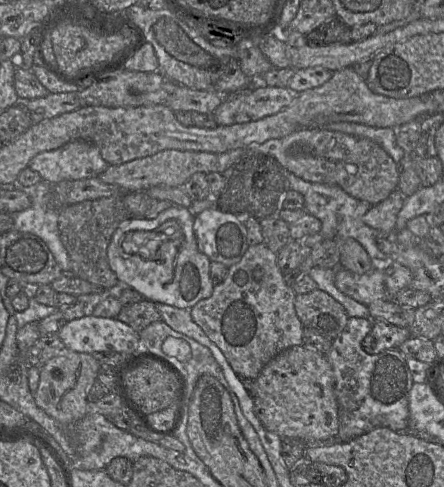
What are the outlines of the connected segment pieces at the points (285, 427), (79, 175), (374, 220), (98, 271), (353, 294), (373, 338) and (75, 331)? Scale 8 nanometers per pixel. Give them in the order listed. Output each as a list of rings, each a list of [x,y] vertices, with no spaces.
[[[304,344],[271,359],[253,380],[254,412],[262,425],[281,438],[302,441],[334,440],[339,429],[335,376],[326,355]]]
[[[72,140],[58,149],[41,152],[33,157],[28,164],[28,168],[37,172],[43,180],[53,185],[66,180],[78,181],[98,177],[108,167],[109,164],[102,158],[99,148],[85,140]]]
[[[399,189],[394,190],[384,201],[373,205],[363,216],[366,225],[382,234],[393,234],[397,216],[403,207],[405,196]]]
[[[125,193],[69,204],[59,210],[59,234],[71,261],[71,272],[105,290],[119,282],[110,268],[107,250],[116,229],[132,218],[124,203]]]
[[[340,266],[336,269],[334,283],[342,293],[367,306],[376,300],[393,299],[387,295],[382,270],[359,275]]]
[[[372,320],[372,329],[362,341],[363,349],[376,354],[390,348],[398,348],[411,337],[408,328],[396,326],[384,320]]]
[[[84,316],[66,322],[57,332],[67,350],[84,353],[140,350],[140,335],[117,318]]]

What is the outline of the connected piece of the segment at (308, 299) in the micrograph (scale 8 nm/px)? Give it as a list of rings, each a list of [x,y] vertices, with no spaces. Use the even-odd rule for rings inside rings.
[[[319,288],[309,293],[296,294],[294,308],[304,327],[328,339],[335,339],[348,324],[349,316],[344,306]]]

